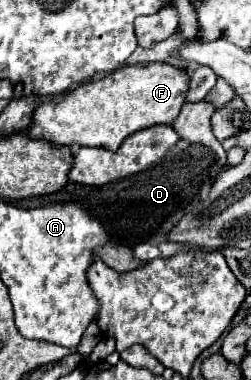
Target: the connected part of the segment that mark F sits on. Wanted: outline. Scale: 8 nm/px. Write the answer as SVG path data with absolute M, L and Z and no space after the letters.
M147 62L135 66L119 66L115 72L109 72L99 80L85 82L73 92L67 92L57 102L57 106L55 100L37 106L27 136L41 138L57 146L79 144L115 152L121 142L137 130L155 124L173 124L181 106L185 104L187 84L187 70L171 64Z

